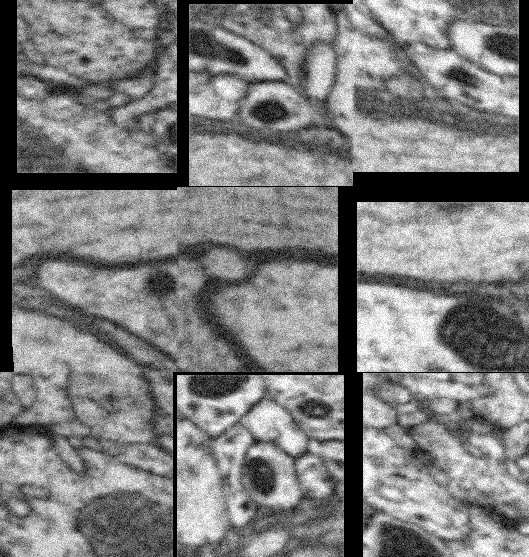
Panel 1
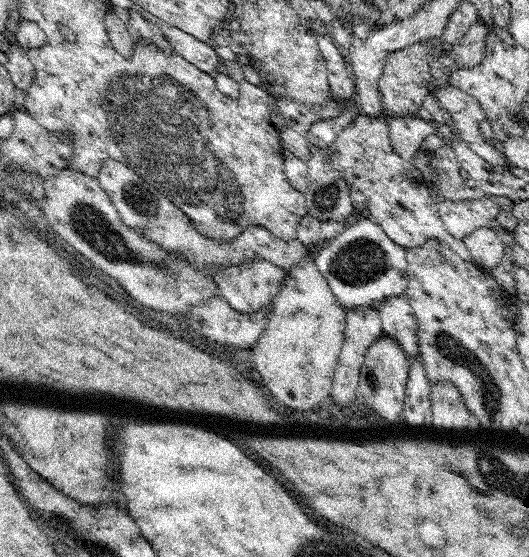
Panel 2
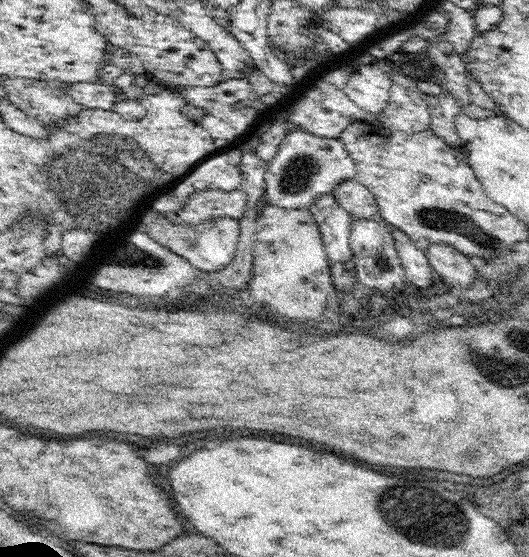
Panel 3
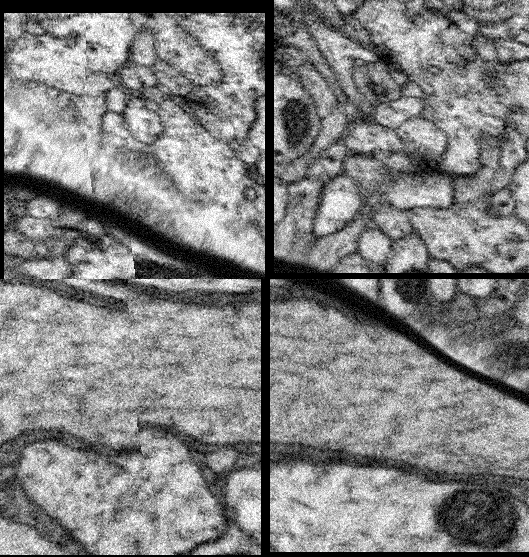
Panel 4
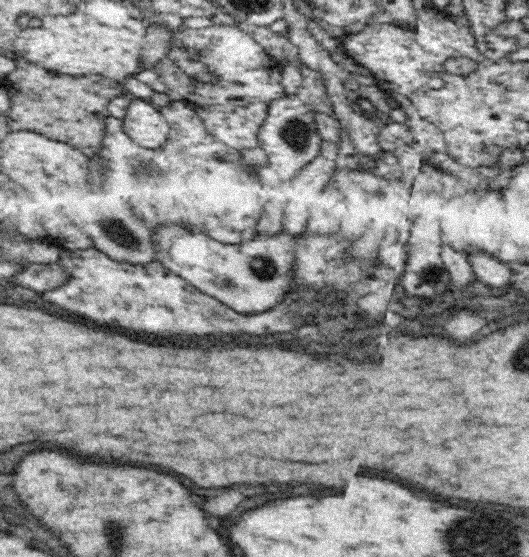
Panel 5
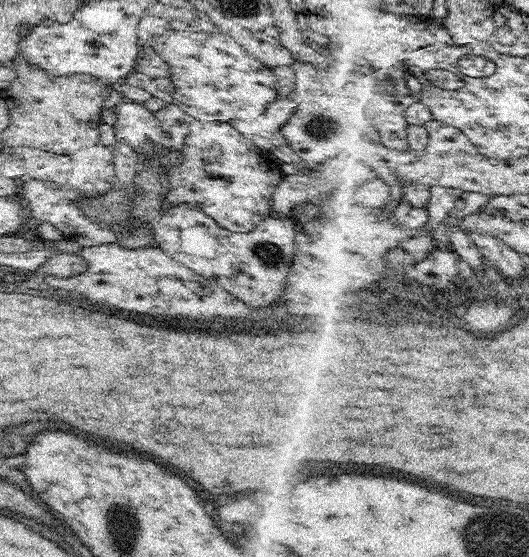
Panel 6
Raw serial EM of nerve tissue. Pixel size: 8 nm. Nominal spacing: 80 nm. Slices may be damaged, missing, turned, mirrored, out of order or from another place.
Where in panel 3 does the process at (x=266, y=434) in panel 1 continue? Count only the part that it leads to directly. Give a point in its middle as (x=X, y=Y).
(x=356, y=198)

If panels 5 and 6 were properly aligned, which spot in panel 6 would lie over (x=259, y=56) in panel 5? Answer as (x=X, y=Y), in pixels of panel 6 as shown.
(x=248, y=59)

